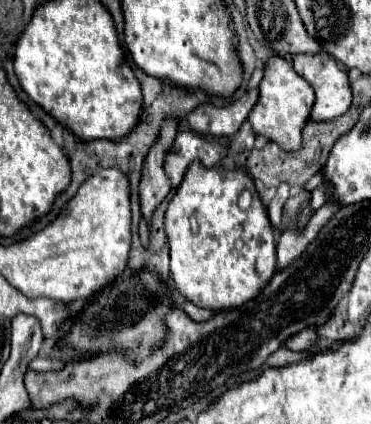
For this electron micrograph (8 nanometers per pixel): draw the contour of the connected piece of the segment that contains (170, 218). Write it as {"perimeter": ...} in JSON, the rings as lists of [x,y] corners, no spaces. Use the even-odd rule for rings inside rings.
{"perimeter":[[[193,163],[179,185],[173,201],[169,203],[167,215],[165,215],[165,227],[171,247],[171,275],[175,281],[177,291],[193,301],[197,307],[211,309],[215,313],[241,307],[271,281],[277,269],[277,241],[273,227],[267,219],[267,211],[259,199],[259,193],[253,187],[253,179],[243,169],[223,170],[205,169],[199,163]],[[248,189],[253,193],[251,207],[247,211],[241,211],[237,205],[240,193]]]}

